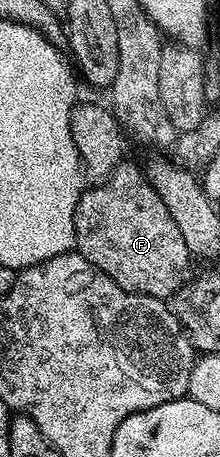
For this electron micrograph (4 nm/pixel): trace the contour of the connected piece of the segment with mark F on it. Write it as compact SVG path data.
M122 161L111 172L104 183L98 183L82 191L79 205L75 207L76 250L91 265L103 269L115 285L125 291L140 295L156 295L166 301L172 300L174 293L186 282L185 270L189 267L191 256L183 241L183 233L179 233L179 225L175 225L175 217L167 213L167 205L159 197L156 188L149 183L146 172L140 171L133 163Z

